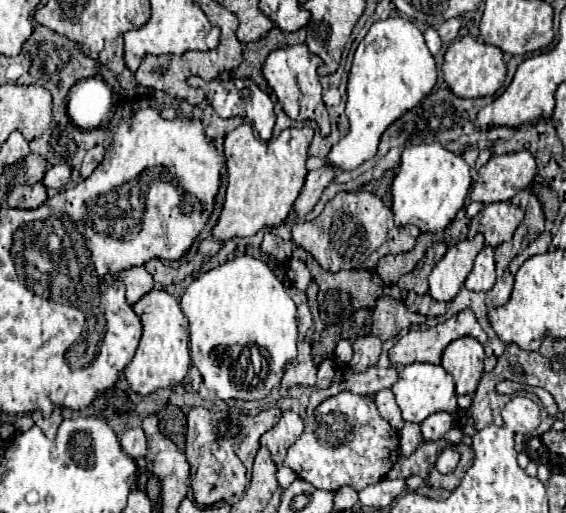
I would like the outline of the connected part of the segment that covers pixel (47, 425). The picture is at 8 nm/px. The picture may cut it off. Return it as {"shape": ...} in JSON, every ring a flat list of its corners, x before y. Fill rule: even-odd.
{"shape":[[37,410,37,412,33,412,33,414,31,414,31,418,35,420,35,426,39,426,39,428,43,430,43,434,45,434,45,436,55,436,57,426,59,426,59,422,63,420,63,418,61,418,61,410,55,410,51,418,43,418,43,416,41,416,41,412]]}

